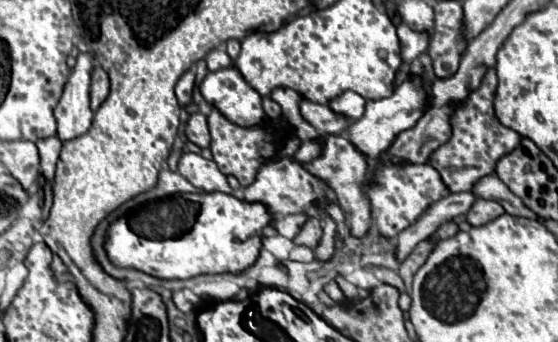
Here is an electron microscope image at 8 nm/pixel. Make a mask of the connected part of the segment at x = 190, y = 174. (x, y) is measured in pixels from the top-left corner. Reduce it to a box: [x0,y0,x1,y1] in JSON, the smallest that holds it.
[178,154,232,194]

